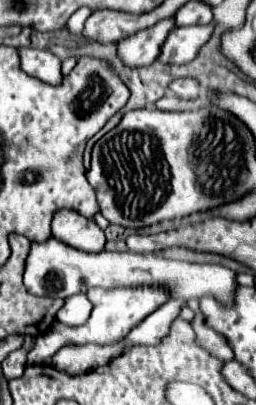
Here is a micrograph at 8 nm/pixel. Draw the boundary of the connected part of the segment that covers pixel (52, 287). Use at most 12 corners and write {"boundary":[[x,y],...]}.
{"boundary":[[31,244],[25,286],[67,298],[163,286],[169,298],[233,304],[237,276],[161,254],[87,254]]}

